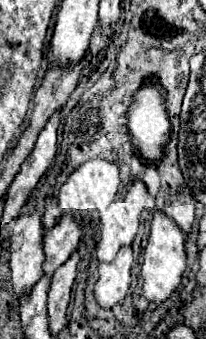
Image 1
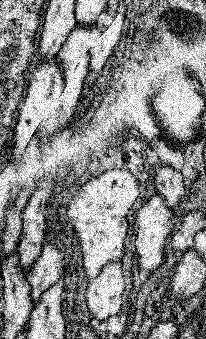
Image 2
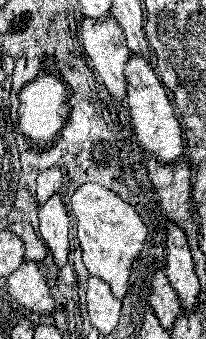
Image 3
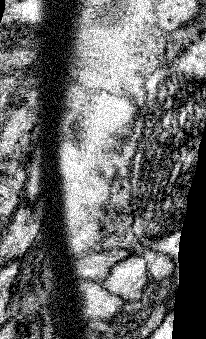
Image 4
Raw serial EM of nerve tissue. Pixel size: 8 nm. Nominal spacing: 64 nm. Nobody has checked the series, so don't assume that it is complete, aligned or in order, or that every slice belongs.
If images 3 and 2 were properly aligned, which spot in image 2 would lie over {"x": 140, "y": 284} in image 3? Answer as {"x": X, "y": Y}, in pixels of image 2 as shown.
{"x": 64, "y": 269}

